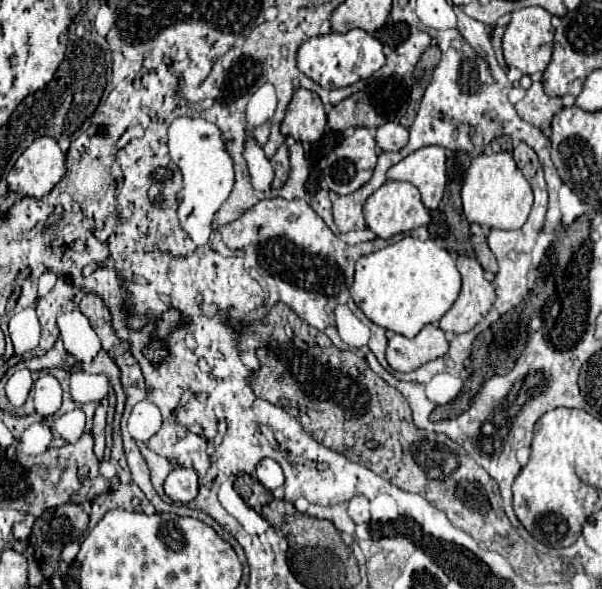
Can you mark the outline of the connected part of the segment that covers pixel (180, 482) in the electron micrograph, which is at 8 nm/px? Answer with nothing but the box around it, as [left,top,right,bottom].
[164,466,198,504]

